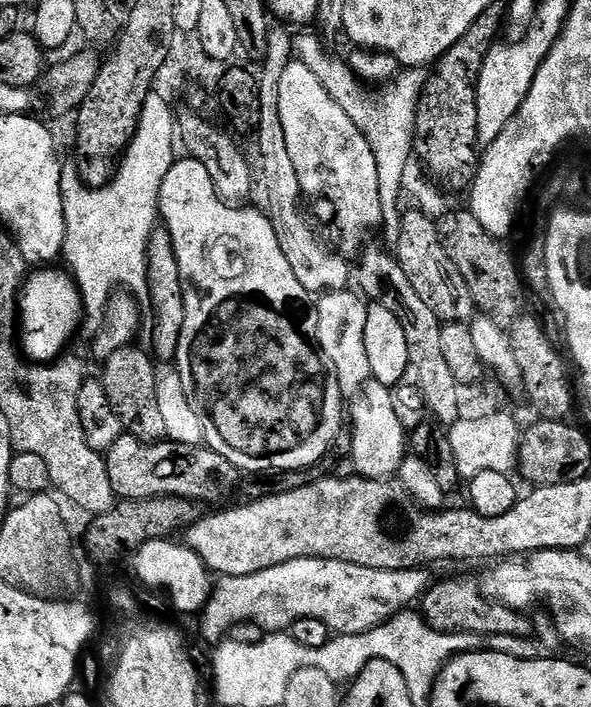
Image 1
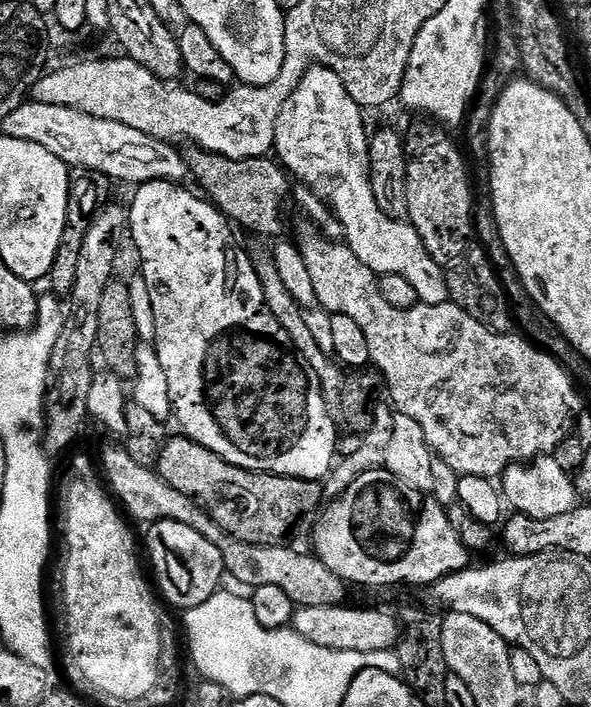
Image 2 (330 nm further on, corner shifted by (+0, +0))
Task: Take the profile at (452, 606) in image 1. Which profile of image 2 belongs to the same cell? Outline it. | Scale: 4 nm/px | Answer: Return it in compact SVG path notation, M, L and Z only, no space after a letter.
M347 603L334 606L297 607L292 616L291 629L314 646L326 646L326 650L342 650L358 654L391 652L401 640L401 622L395 615L380 608L348 608Z

